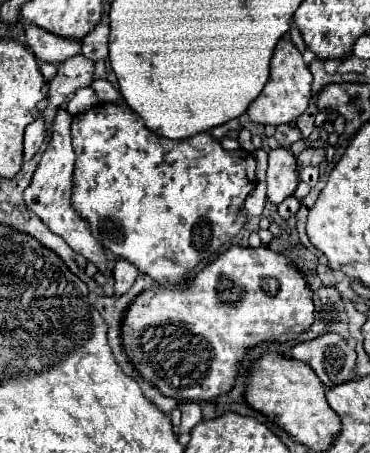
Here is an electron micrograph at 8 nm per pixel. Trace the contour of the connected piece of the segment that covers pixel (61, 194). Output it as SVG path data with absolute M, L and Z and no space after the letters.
M58 109L58 115L52 123L50 143L32 175L32 183L24 191L24 203L48 225L52 233L60 235L76 253L84 255L88 261L92 261L98 267L98 271L106 275L110 273L110 263L102 251L102 245L92 237L90 225L78 215L78 211L74 211L72 201L70 201L72 187L74 187L72 177L74 177L74 159L76 159L72 151L72 141L70 141L70 123L72 123L72 115L66 109Z

